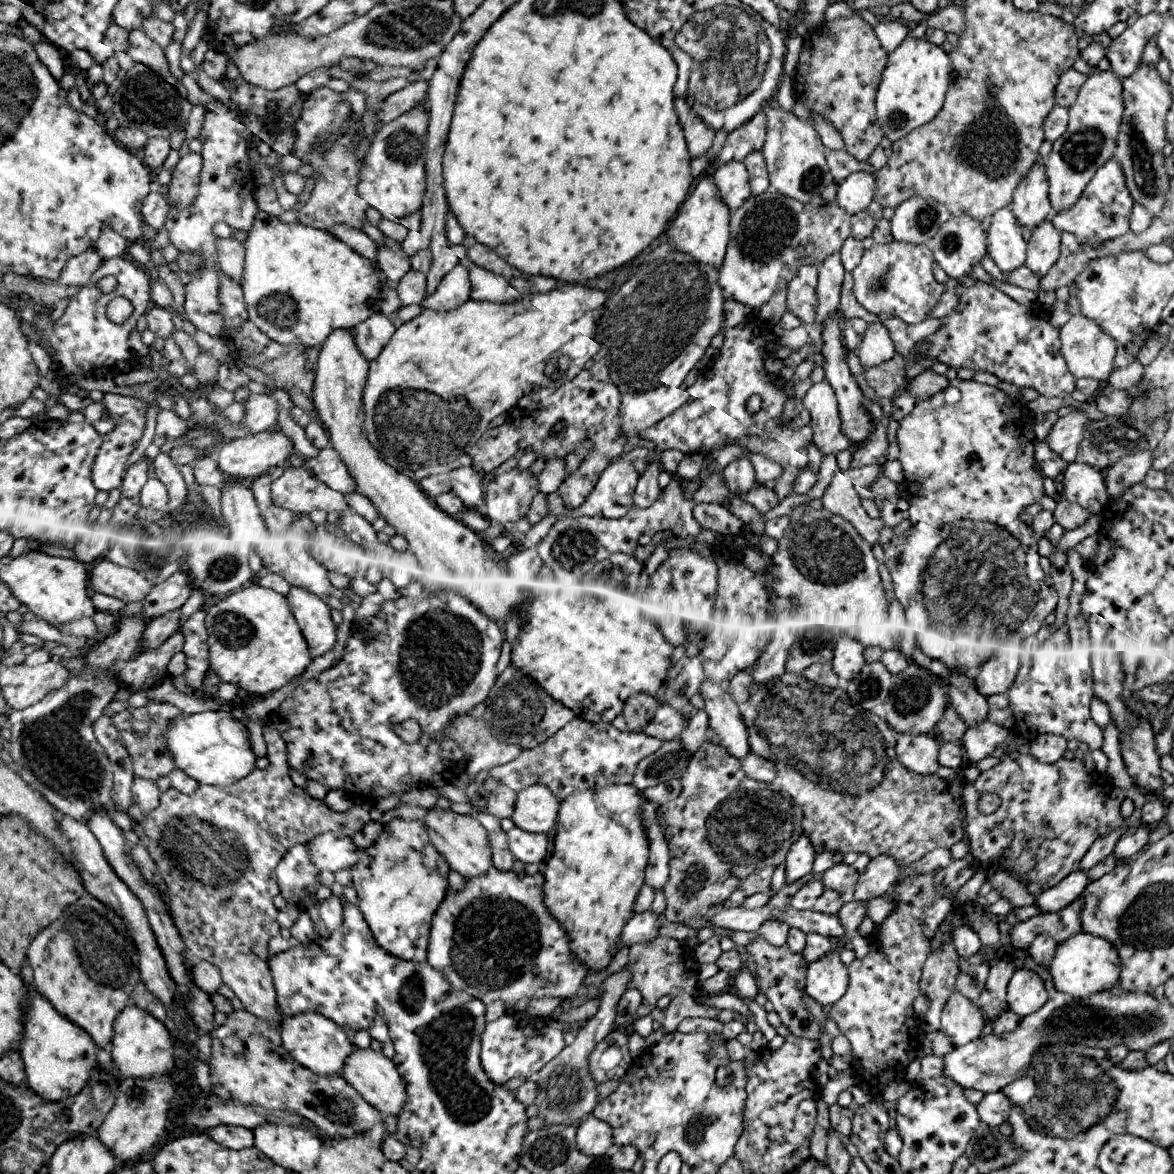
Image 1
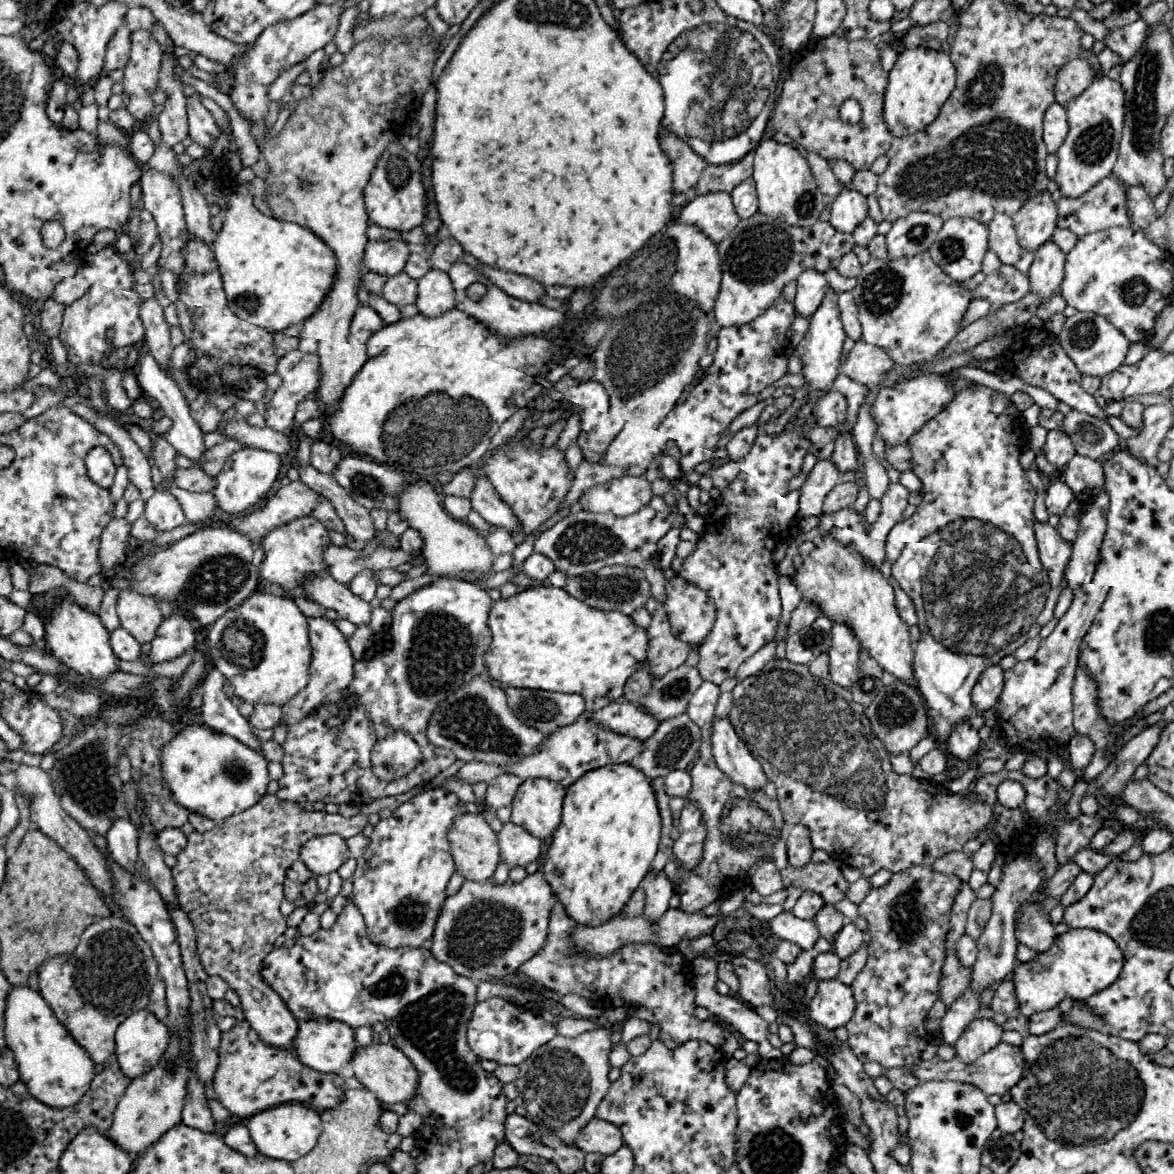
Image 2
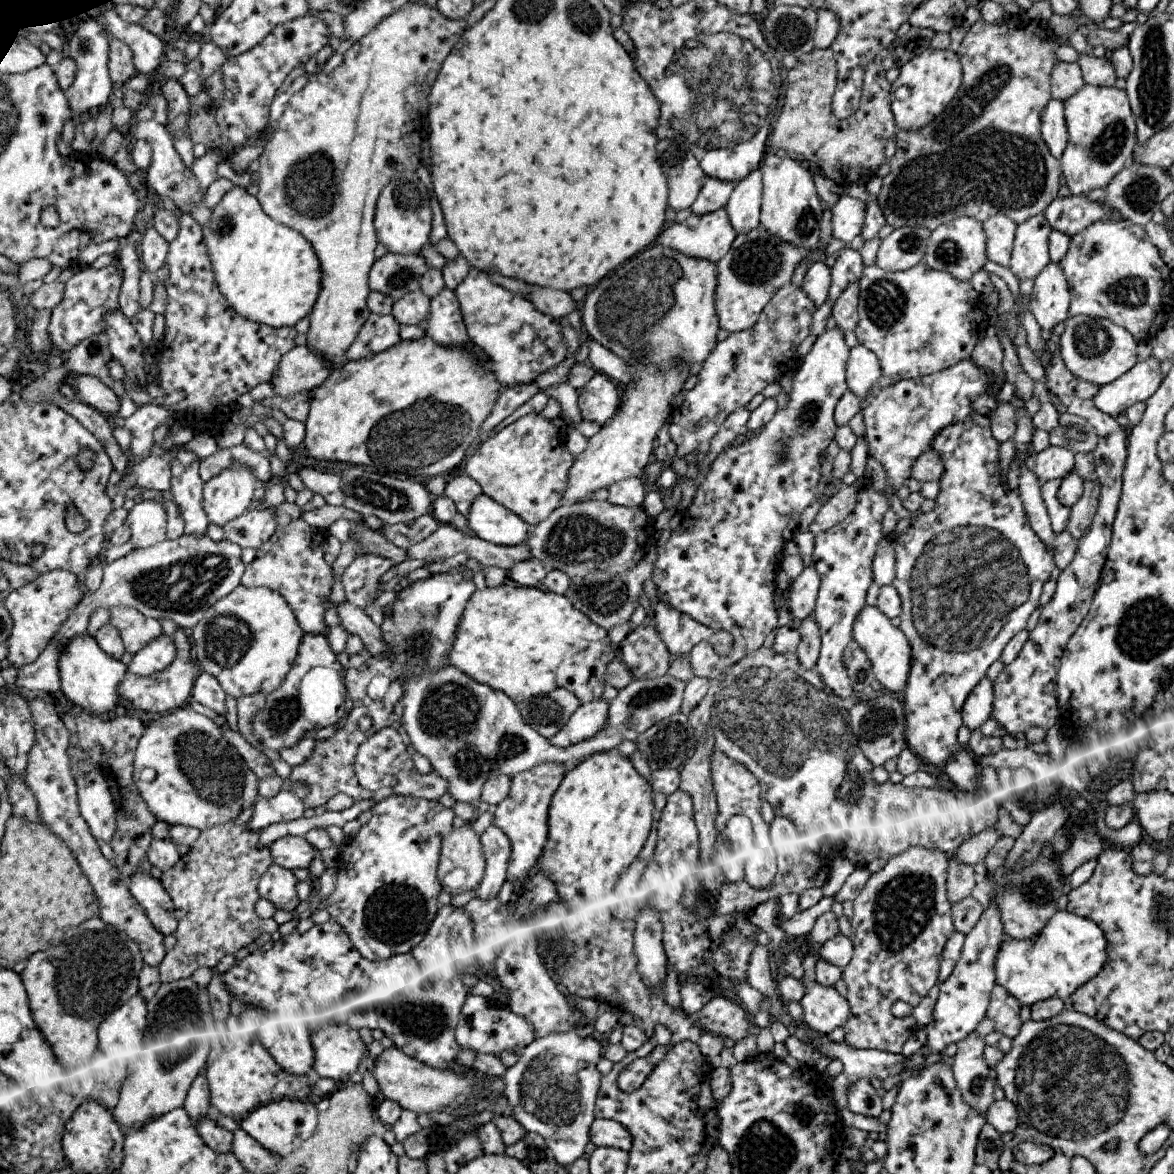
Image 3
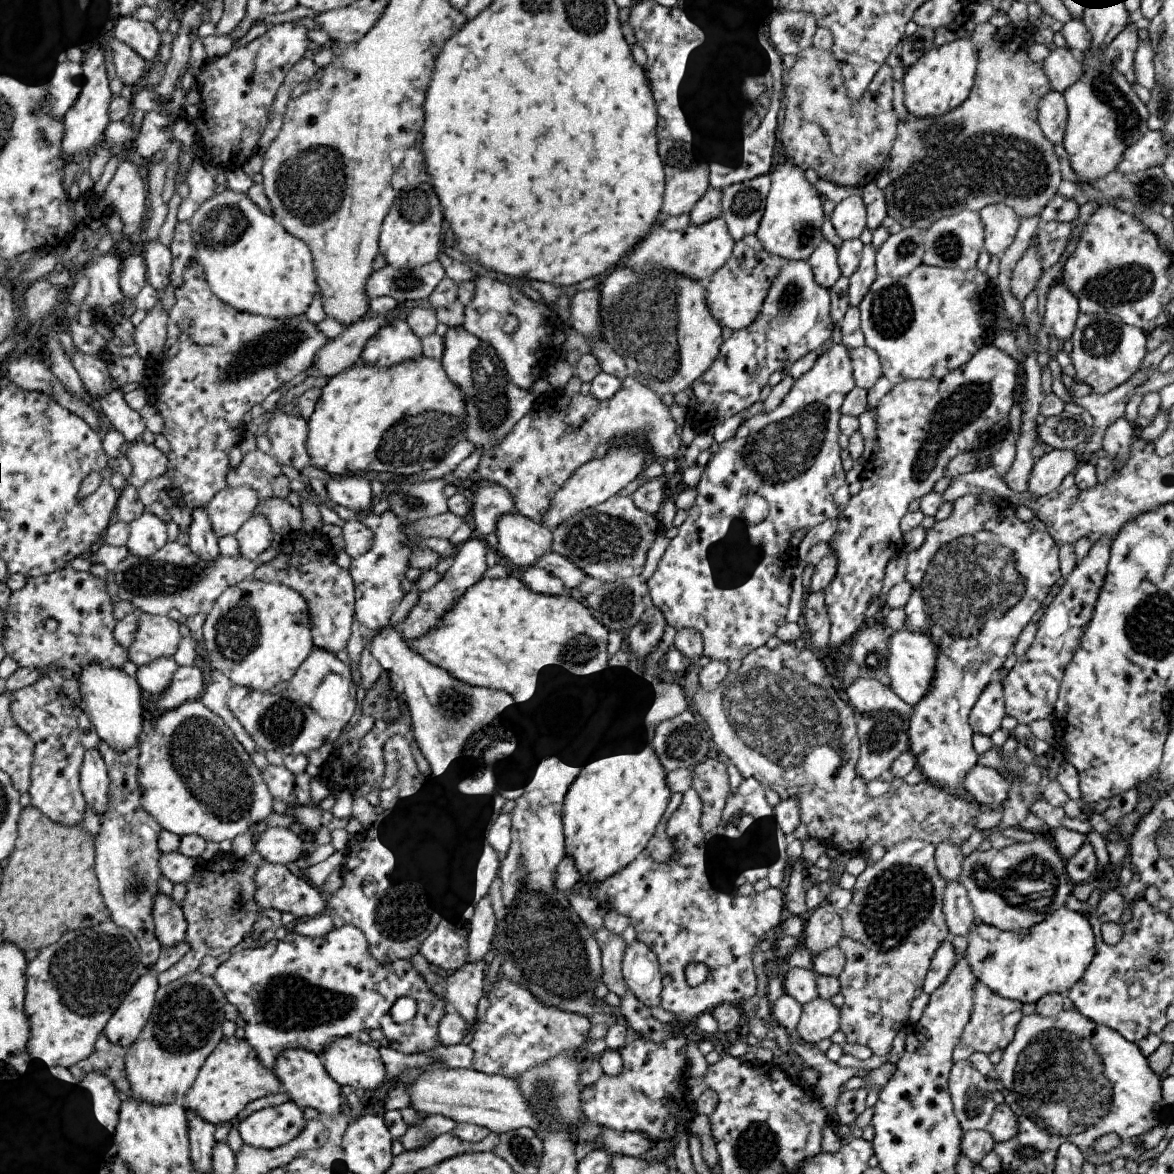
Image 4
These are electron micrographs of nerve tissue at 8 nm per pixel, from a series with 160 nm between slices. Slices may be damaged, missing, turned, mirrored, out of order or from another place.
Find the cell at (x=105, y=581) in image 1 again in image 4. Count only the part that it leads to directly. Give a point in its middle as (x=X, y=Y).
(x=158, y=636)

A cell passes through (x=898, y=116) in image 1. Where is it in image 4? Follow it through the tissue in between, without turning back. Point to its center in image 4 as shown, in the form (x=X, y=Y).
(x=942, y=78)

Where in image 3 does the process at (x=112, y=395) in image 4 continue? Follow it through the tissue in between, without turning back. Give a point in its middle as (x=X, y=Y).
(x=142, y=425)

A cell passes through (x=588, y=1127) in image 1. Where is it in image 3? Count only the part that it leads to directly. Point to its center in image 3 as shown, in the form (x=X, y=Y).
(x=603, y=1133)

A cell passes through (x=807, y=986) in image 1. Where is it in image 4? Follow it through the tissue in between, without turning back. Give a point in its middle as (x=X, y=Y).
(x=820, y=1018)

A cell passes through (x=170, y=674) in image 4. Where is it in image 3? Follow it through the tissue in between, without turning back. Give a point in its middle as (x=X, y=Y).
(x=154, y=659)

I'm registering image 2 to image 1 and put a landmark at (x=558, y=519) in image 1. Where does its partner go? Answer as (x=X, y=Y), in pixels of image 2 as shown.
(x=568, y=519)

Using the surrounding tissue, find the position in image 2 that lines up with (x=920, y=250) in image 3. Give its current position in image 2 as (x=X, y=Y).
(x=917, y=245)

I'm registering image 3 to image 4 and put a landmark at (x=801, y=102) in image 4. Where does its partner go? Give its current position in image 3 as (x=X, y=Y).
(x=795, y=104)

